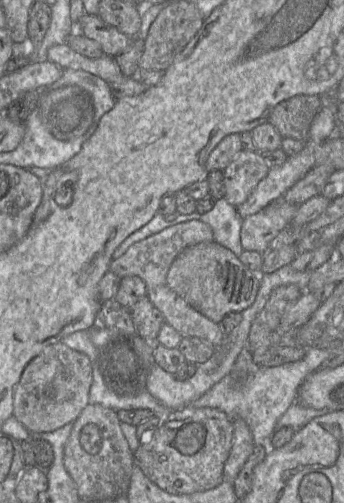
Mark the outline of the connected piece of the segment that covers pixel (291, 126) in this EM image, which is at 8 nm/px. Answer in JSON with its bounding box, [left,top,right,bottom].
[268,95,320,141]

